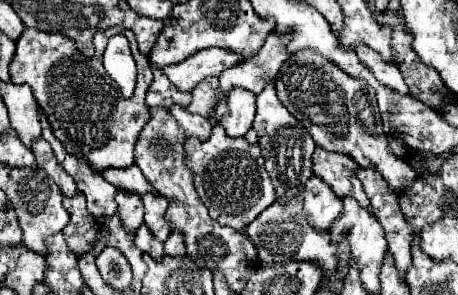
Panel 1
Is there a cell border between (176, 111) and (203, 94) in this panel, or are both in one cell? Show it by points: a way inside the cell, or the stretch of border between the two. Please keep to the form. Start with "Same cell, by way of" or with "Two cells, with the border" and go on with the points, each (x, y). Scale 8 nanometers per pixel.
Two cells, with the border (185, 106), (186, 109), (189, 112), (191, 112), (191, 114), (200, 114), (201, 116), (204, 116), (205, 118), (208, 118), (213, 121)

